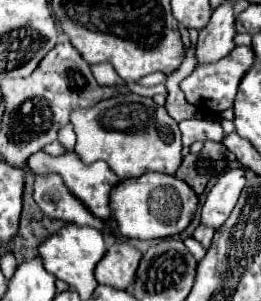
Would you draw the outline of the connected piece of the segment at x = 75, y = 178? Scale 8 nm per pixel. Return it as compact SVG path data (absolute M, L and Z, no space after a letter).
M35 152L29 156L29 166L33 170L33 174L41 174L41 170L57 170L57 174L61 174L65 178L65 182L69 182L69 190L73 190L73 194L77 194L79 198L83 198L83 202L89 206L89 210L93 210L93 214L97 214L99 218L107 220L111 216L111 208L109 208L109 196L111 190L121 182L119 176L109 168L107 162L95 162L91 166L85 166L75 152L71 154L63 154L63 156L49 156L45 152Z

